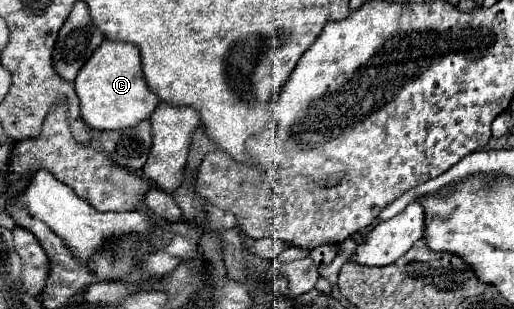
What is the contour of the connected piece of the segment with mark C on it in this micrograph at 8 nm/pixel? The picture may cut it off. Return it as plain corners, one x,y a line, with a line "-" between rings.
105,39
75,79
75,91
81,101
81,117
91,129
125,129
151,117
159,97
145,85
141,73
139,49
131,43

